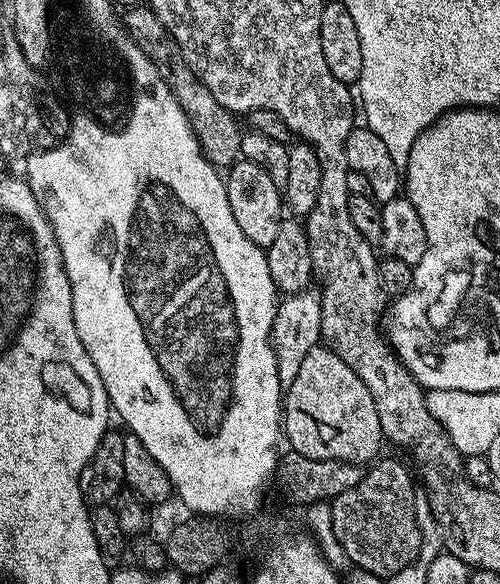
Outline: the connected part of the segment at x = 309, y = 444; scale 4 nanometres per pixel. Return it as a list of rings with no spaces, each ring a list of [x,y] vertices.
[[[320,343],[311,348],[301,359],[301,367],[297,370],[297,377],[291,385],[286,386],[285,400],[283,403],[283,415],[281,429],[294,452],[301,455],[309,455],[309,459],[337,459],[338,461],[352,461],[355,465],[362,466],[363,461],[374,462],[380,456],[379,448],[385,445],[385,434],[381,423],[377,419],[377,407],[373,403],[373,395],[365,383],[326,344]]]

